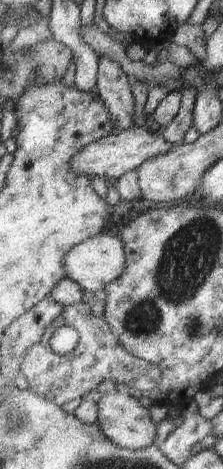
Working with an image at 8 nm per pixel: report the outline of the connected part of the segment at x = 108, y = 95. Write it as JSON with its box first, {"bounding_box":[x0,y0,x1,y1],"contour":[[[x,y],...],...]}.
{"bounding_box":[98,55,138,132],"contour":[[[99,55],[98,92],[114,118],[114,132],[138,127],[133,122],[135,96],[128,74],[113,59]]]}

